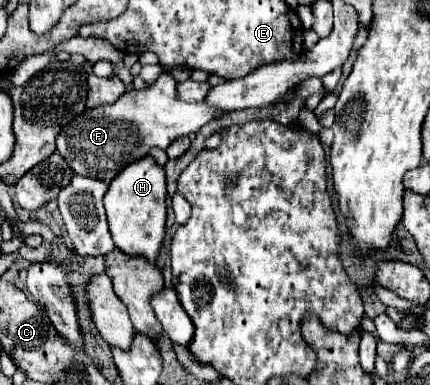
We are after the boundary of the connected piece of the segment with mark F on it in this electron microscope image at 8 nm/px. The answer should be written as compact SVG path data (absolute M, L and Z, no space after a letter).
M162 72L150 88L128 90L116 102L86 108L80 116L70 120L56 138L56 152L64 156L74 174L92 176L108 184L130 162L146 156L150 148L158 146L166 150L176 138L198 132L206 122L222 114L224 112L216 112L216 108L206 102L190 104L178 100L176 81L168 72Z

